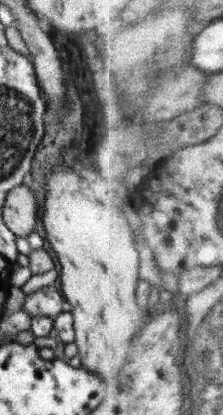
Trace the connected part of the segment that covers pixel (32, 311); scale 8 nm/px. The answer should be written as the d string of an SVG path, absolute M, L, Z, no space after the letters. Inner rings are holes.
M50 283L24 296L20 309L24 309L30 316L42 315L53 319L59 312L62 312L62 302L61 292L58 292L54 283Z

